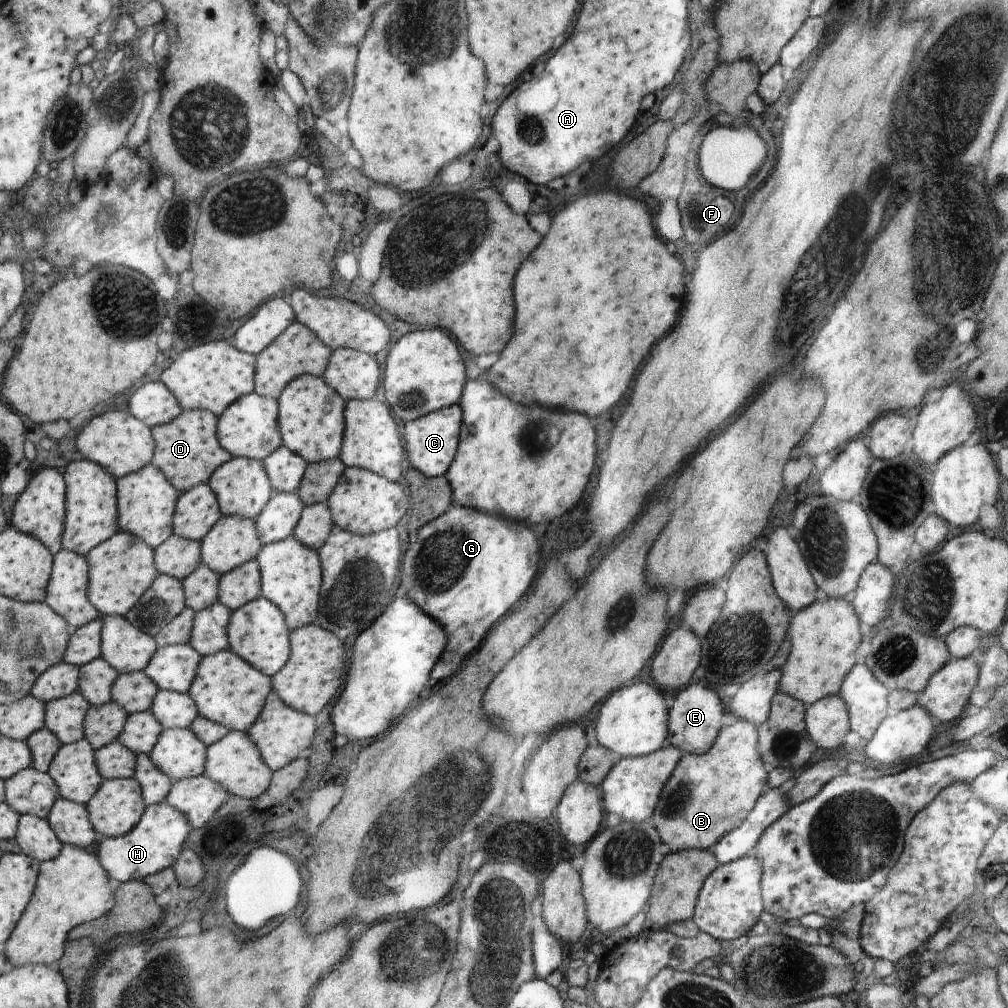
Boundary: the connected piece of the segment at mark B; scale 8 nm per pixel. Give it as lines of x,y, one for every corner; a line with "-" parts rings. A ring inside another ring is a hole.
738,719
736,724
722,730
718,742
714,742
714,750
706,754
686,754
686,758
682,758
682,766
674,770
674,778
670,778
666,790
662,790
662,802
658,802
654,818
646,820
650,826
658,826
662,842
670,846
670,852
712,848
748,816
768,780
756,744
756,725

